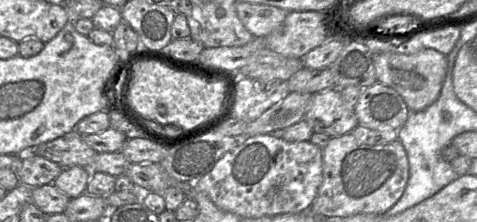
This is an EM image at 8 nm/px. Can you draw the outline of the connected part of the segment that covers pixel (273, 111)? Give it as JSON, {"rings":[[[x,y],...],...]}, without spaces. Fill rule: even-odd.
{"rings":[[[290,92],[284,99],[272,105],[258,118],[249,122],[245,137],[269,134],[286,129],[304,119],[313,94]]]}

